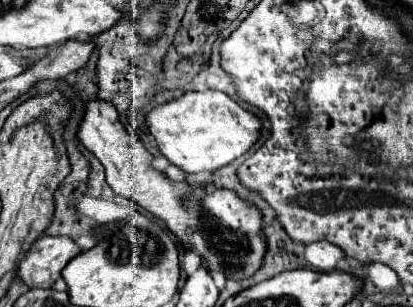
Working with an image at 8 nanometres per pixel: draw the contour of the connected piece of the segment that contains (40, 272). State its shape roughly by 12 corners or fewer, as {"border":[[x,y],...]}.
{"border":[[40,237],[20,259],[16,277],[50,289],[80,253],[70,237]]}

